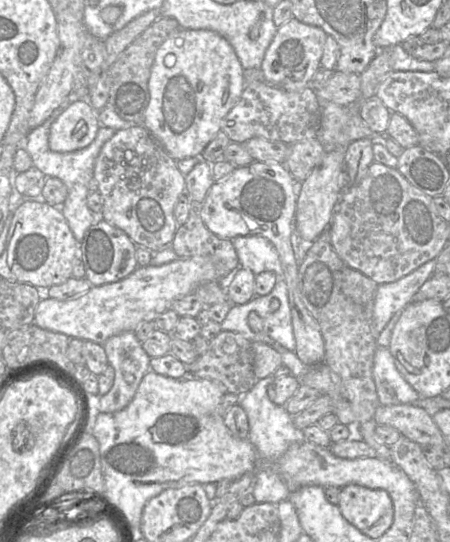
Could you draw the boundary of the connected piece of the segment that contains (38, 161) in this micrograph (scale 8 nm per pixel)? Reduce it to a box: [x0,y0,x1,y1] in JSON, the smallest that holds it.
[20,106,115,241]

